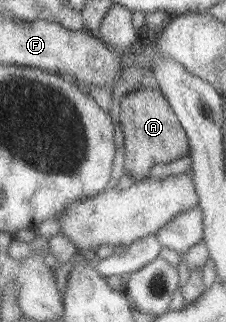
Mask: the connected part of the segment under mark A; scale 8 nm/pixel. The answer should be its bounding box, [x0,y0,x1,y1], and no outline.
[118,82,188,182]

